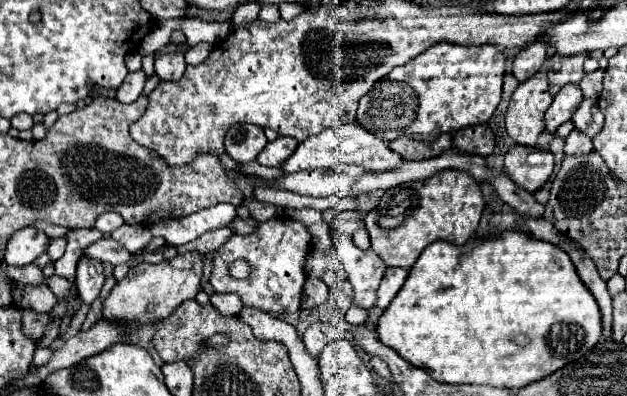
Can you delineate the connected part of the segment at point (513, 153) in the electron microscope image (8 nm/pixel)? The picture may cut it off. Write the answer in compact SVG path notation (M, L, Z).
M513 146L505 154L505 172L517 186L537 192L553 172L553 154L541 148Z

